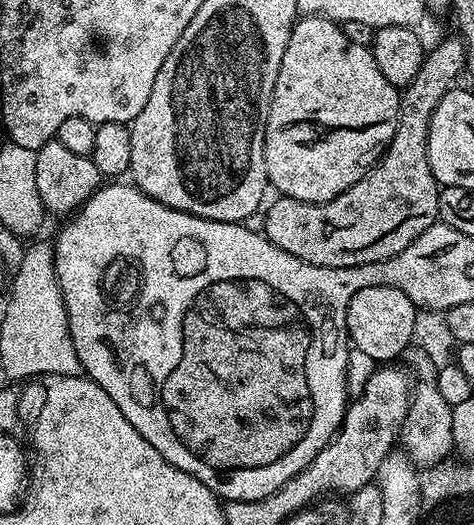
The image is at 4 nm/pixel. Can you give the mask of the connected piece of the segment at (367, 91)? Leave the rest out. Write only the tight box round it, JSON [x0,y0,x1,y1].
[265,16,401,202]

